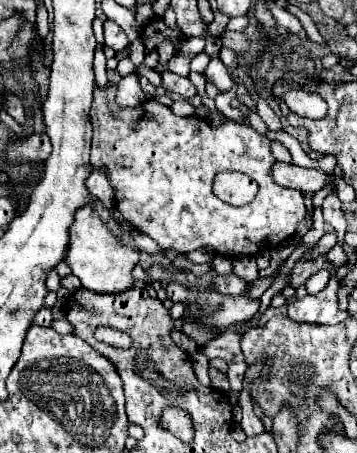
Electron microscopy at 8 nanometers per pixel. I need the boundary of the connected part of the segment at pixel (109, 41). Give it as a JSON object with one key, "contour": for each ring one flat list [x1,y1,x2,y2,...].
{"contour":[[105,20,103,30,105,30,105,46,113,48,115,52,121,52,121,50,129,44,125,32,123,32,123,30,119,28,119,24,115,24,113,20]]}

